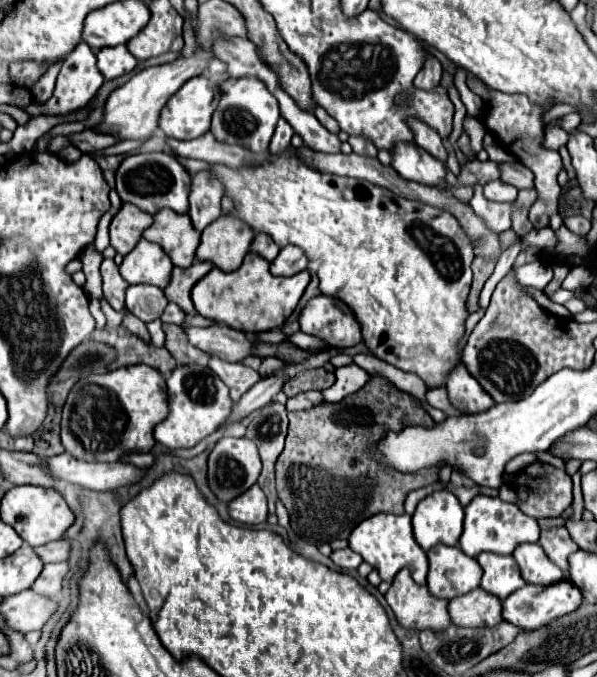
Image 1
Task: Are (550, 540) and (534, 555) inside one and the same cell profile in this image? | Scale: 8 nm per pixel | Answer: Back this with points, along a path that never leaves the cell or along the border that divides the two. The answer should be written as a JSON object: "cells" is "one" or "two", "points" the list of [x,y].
{"cells":"two","points":[[538,543],[543,548],[543,551],[545,551],[545,555],[566,574]]}

